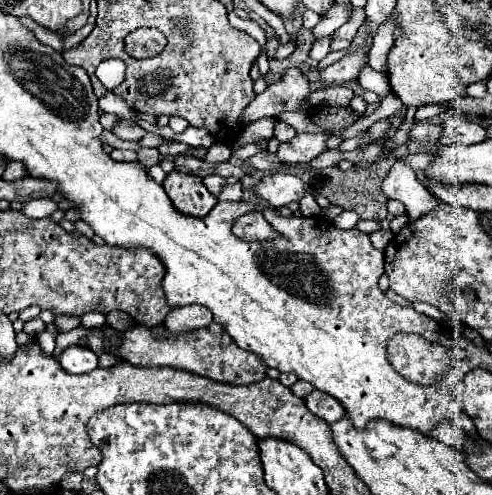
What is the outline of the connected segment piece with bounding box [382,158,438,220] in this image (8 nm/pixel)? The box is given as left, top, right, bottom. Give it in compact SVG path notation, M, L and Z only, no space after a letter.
M398 158L394 162L390 174L382 184L382 192L388 198L400 200L406 206L410 220L420 218L438 204L436 196L432 196L432 192L428 192L428 188L420 184L416 172L404 162L404 158Z

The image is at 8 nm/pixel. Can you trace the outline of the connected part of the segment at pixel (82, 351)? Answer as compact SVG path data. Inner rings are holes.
M78 344L78 346L64 348L62 354L58 356L58 362L70 374L84 374L98 366L98 356L92 350L88 350L86 346Z

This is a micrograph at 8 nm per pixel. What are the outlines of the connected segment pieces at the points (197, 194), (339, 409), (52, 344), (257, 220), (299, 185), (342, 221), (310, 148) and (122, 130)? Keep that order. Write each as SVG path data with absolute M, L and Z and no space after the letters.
M180 170L168 172L168 176L162 182L168 198L172 200L174 208L186 216L202 218L206 216L212 206L218 202L204 186L200 176L186 174Z
M314 390L304 400L306 400L308 410L312 410L318 418L326 420L328 424L340 420L346 414L346 408L338 400L334 400L334 396L330 396L326 392L320 392L320 390Z
M44 330L36 340L40 340L40 346L44 348L46 354L52 354L52 352L54 352L54 348L56 348L56 334Z
M248 212L248 214L240 216L232 224L232 234L238 236L240 240L246 240L246 242L278 238L278 232L264 220L264 216L260 212Z
M274 172L264 176L256 186L256 194L272 208L282 208L290 202L300 202L304 196L304 182L296 174Z
M344 210L342 214L334 219L334 225L338 228L342 228L342 230L348 230L348 228L354 228L354 226L358 224L358 220L360 220L360 216L356 216L354 212Z
M296 134L290 142L278 146L276 158L282 164L290 162L310 162L326 150L326 134Z
M118 120L118 124L114 126L112 132L122 140L140 140L146 134L146 130L140 128L138 124L134 124L132 120Z

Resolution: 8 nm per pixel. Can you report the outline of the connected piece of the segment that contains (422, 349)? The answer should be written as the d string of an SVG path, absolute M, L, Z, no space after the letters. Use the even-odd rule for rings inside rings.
M410 334L394 336L388 342L388 360L394 362L392 366L404 378L408 378L416 384L428 384L428 386L436 384L452 362L452 358L446 356L446 350L442 346L434 346L434 344L426 342L424 338L410 336ZM400 346L408 354L400 354ZM406 358L408 358L408 362L412 360L412 370L408 368L408 374L406 374L406 368L404 368ZM400 360L402 360L402 364L400 364ZM414 366L418 366L418 368L414 368Z

